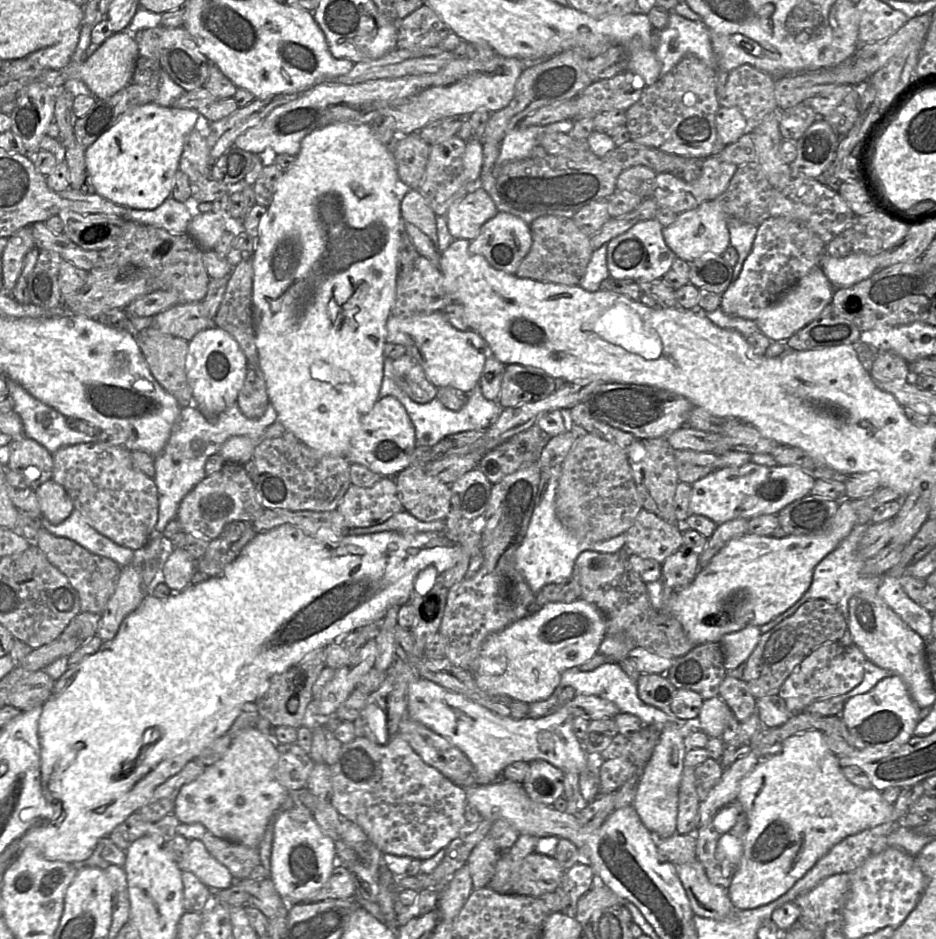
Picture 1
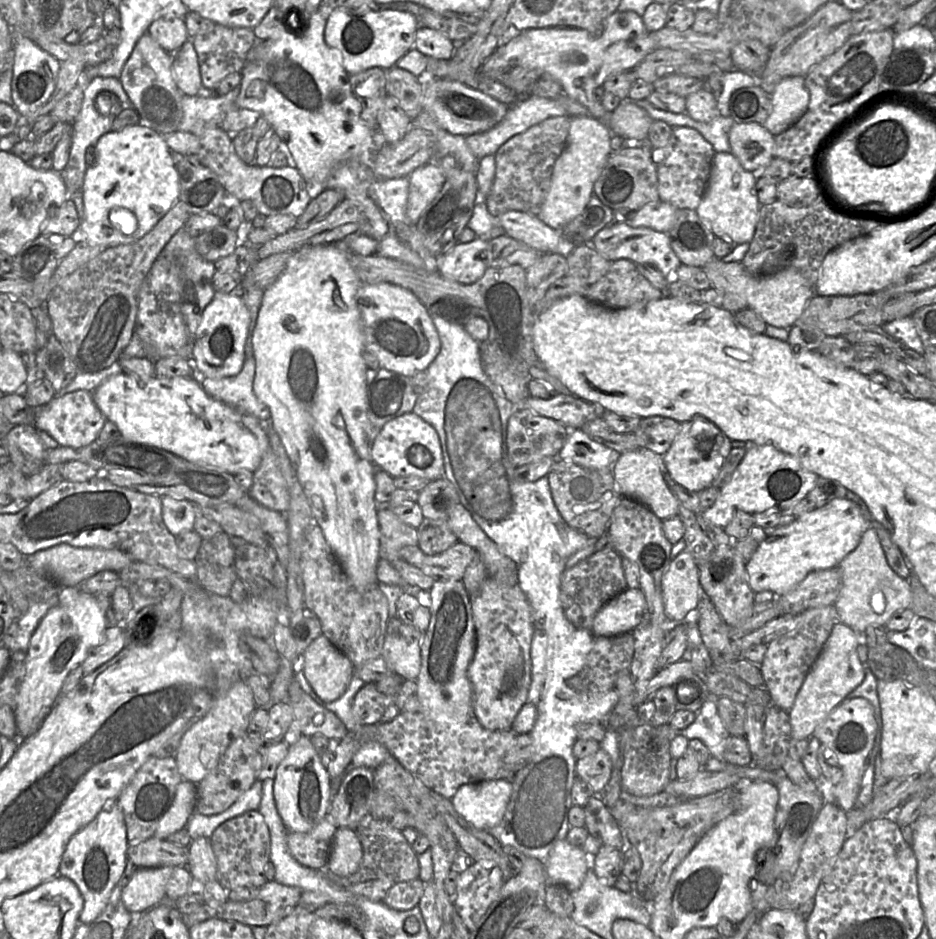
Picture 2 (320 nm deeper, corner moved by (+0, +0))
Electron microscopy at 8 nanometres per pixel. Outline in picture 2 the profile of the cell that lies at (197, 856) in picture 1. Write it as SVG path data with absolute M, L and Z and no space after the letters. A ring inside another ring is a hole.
M174 867L134 868L129 882L122 889L125 908L135 914L158 905L166 893L166 883Z

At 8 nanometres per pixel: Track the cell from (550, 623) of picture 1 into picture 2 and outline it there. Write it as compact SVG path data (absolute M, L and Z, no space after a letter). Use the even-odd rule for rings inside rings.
M629 587L609 600L595 615L594 637L612 637L632 632L644 619L646 600L643 591Z

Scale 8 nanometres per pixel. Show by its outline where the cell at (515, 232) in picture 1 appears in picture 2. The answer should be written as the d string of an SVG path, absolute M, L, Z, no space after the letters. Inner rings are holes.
M476 237L471 242L457 242L446 254L437 258L439 273L461 284L476 282L488 268L488 240Z

